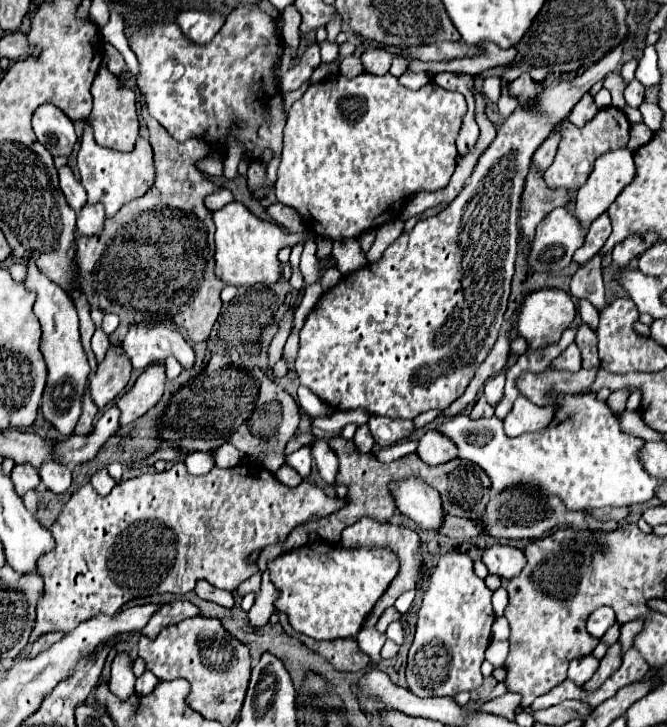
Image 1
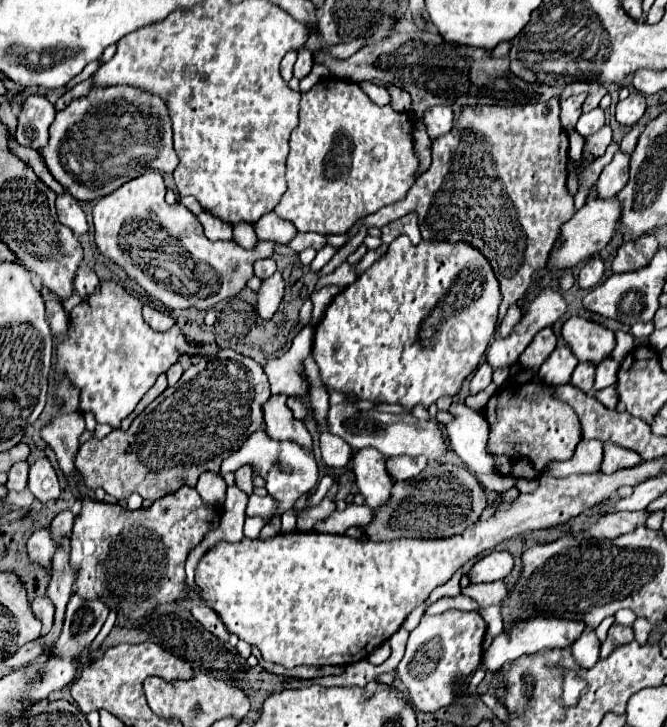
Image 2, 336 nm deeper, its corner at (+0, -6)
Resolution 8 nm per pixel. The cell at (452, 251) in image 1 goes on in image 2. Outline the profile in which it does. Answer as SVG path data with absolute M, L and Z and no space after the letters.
M402 235L390 243L388 253L364 271L356 283L334 297L314 331L312 355L322 381L336 391L354 393L356 399L376 403L398 403L408 411L416 403L430 407L440 397L454 397L464 379L476 371L494 339L498 305L500 287L496 277L474 247L440 241L412 245Z

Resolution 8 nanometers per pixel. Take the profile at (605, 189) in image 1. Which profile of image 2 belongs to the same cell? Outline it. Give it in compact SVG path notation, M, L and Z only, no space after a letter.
M616 151L614 159L604 167L596 183L598 197L604 197L604 199L614 197L628 183L628 161L630 161L630 155Z

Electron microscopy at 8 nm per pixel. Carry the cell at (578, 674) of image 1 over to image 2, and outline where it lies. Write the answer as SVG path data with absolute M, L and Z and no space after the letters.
M586 629L580 639L572 643L572 655L580 667L592 667L598 661L600 641L592 629Z

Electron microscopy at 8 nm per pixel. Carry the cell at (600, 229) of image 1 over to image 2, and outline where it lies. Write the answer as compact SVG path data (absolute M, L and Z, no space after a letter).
M590 259L578 275L580 289L592 289L602 279L602 275L604 275L604 263L600 259Z

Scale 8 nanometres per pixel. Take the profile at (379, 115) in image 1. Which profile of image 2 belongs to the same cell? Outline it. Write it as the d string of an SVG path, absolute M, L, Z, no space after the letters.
M324 79L316 83L308 93L302 93L300 99L300 123L290 137L286 169L288 189L274 213L294 223L298 231L340 235L346 233L358 219L404 199L416 181L414 171L418 167L412 131L412 113L396 113L390 105L378 107L358 85L340 79Z

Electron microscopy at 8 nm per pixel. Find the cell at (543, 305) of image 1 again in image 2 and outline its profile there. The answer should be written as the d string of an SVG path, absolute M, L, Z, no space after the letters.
M572 317L562 327L562 337L580 363L598 365L614 349L614 333L588 319Z

